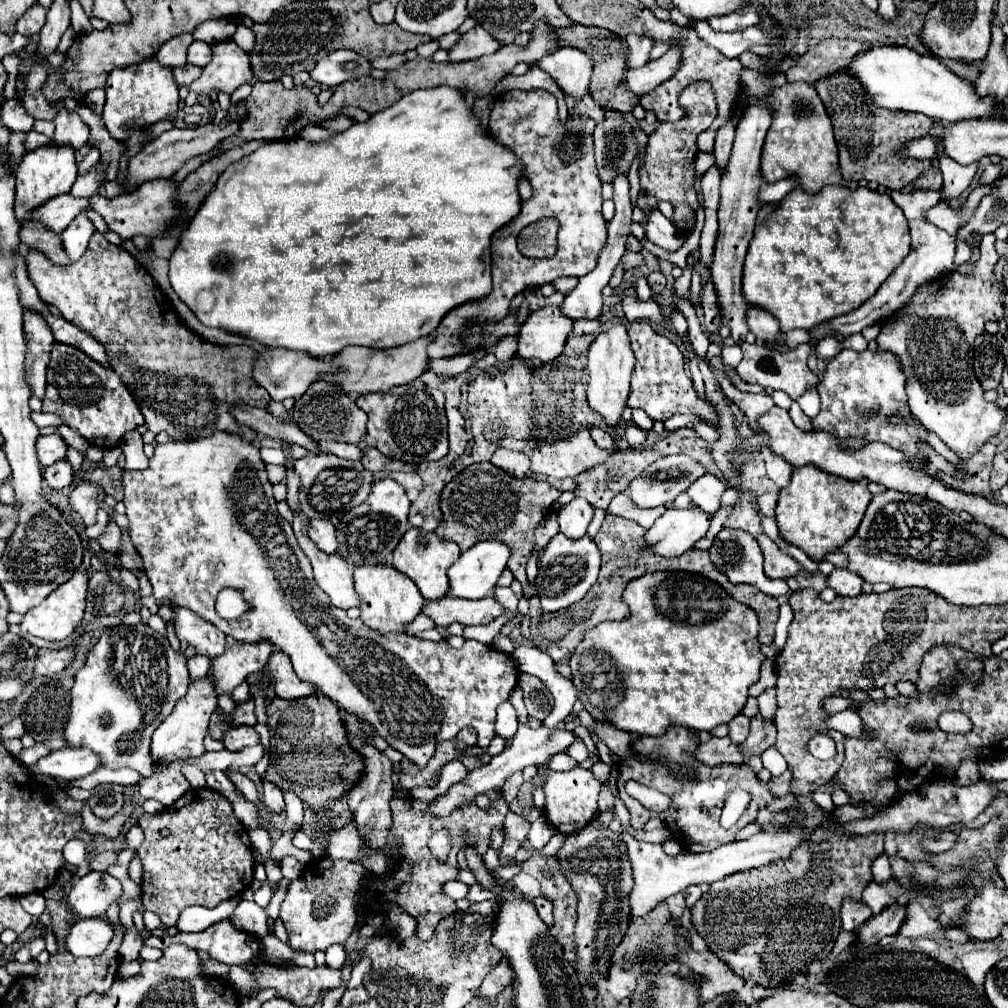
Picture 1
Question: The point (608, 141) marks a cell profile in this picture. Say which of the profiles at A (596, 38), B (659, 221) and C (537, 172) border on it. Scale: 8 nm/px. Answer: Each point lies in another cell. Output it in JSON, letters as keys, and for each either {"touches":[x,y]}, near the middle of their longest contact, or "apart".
{"A":{"touches":[612,109]},"B":"apart","C":{"touches":[594,157]}}

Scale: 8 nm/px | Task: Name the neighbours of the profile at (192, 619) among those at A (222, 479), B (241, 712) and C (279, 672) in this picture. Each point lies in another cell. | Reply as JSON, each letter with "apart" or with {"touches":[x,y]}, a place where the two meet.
{"A":{"touches":[202,618]},"B":"apart","C":"apart"}

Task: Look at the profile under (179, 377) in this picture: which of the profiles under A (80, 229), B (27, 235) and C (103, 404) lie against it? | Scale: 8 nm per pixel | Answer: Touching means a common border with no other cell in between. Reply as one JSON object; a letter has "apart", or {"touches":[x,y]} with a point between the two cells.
{"A":{"touches":[86,248]},"B":{"touches":[47,257]},"C":{"touches":[129,393]}}

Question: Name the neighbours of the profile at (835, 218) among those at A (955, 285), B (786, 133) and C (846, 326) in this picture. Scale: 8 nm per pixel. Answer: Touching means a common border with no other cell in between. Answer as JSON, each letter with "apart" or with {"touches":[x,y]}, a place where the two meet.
{"A":"apart","B":{"touches":[817,191]},"C":{"touches":[888,275]}}

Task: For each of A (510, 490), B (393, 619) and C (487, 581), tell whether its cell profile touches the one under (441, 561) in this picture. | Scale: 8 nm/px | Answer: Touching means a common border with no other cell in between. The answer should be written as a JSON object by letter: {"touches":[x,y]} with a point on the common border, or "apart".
{"A":{"touches":[448,539]},"B":{"touches":[409,579]},"C":{"touches":[447,570]}}

